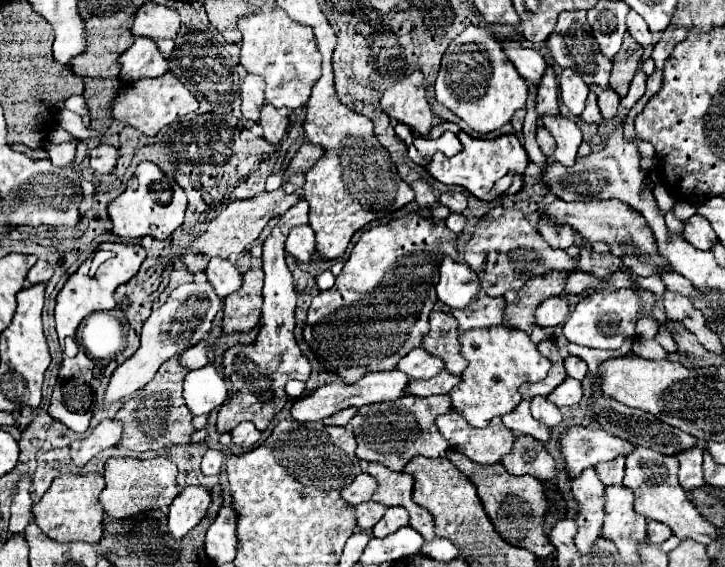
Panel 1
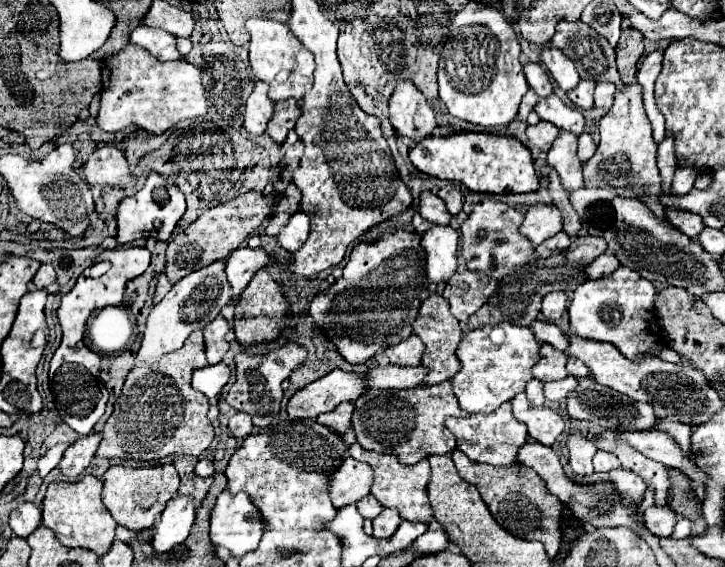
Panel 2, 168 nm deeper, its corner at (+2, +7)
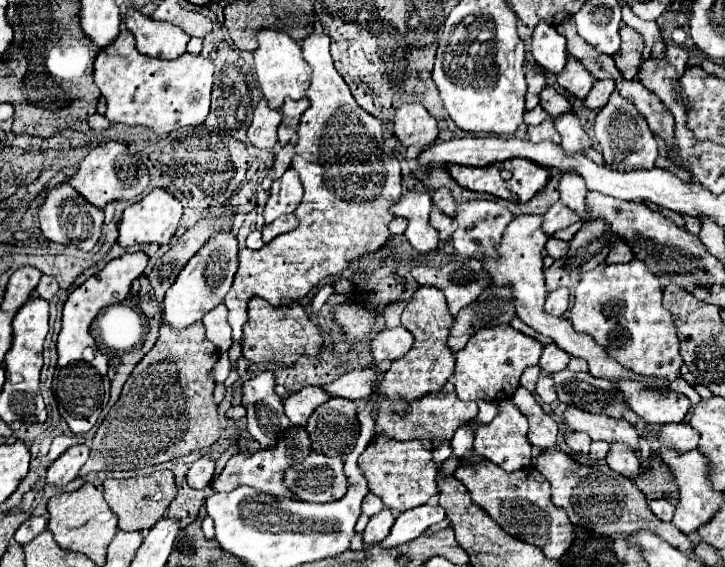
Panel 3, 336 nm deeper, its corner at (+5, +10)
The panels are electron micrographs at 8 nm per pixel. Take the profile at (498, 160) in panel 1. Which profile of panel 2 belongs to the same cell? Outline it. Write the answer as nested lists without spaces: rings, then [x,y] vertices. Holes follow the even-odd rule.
[[[454,133],[448,137],[426,137],[410,151],[414,167],[438,179],[450,179],[466,185],[478,193],[530,193],[540,185],[534,171],[530,151],[514,137],[482,135],[482,133]]]

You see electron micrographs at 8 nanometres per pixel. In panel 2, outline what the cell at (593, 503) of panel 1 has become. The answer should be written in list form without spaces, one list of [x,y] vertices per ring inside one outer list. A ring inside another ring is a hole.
[[[574,433],[568,435],[568,451],[570,451],[570,465],[576,475],[592,475],[592,457],[596,453],[596,445],[588,439],[588,435]]]

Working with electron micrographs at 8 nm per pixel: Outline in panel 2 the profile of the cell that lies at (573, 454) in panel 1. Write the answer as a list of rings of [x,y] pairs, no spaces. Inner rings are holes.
[[[652,429],[652,431],[630,431],[630,433],[620,433],[618,435],[622,441],[628,441],[632,447],[636,447],[640,453],[646,457],[662,463],[664,467],[674,467],[682,469],[684,475],[688,475],[694,481],[706,483],[706,475],[702,469],[698,469],[690,459],[684,455],[680,445],[664,431]]]

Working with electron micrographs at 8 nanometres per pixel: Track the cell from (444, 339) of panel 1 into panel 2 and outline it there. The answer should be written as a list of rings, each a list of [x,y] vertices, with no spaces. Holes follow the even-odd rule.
[[[432,293],[428,299],[424,299],[418,309],[418,315],[412,323],[412,329],[426,345],[424,355],[422,355],[422,365],[428,369],[424,385],[438,385],[442,381],[452,379],[460,371],[460,361],[456,359],[456,349],[462,339],[462,327],[456,321],[456,317],[452,317],[448,301],[436,293]]]

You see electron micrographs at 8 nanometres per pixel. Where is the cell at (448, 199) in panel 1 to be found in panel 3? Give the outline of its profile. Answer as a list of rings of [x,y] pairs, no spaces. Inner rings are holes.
[[[439,188],[435,194],[433,194],[433,204],[439,206],[447,216],[453,216],[455,210],[457,210],[457,202],[451,194],[449,188]]]

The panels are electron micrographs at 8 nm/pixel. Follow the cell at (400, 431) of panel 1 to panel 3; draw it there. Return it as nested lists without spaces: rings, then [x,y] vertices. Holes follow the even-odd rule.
[[[447,382],[443,390],[425,394],[419,398],[419,402],[405,402],[405,416],[397,414],[393,408],[393,402],[385,398],[385,394],[377,396],[377,426],[375,434],[385,434],[389,438],[397,440],[419,440],[427,450],[435,450],[441,442],[451,442],[457,428],[461,428],[465,422],[473,420],[477,416],[477,404],[475,402],[461,402],[455,394],[455,386]]]

